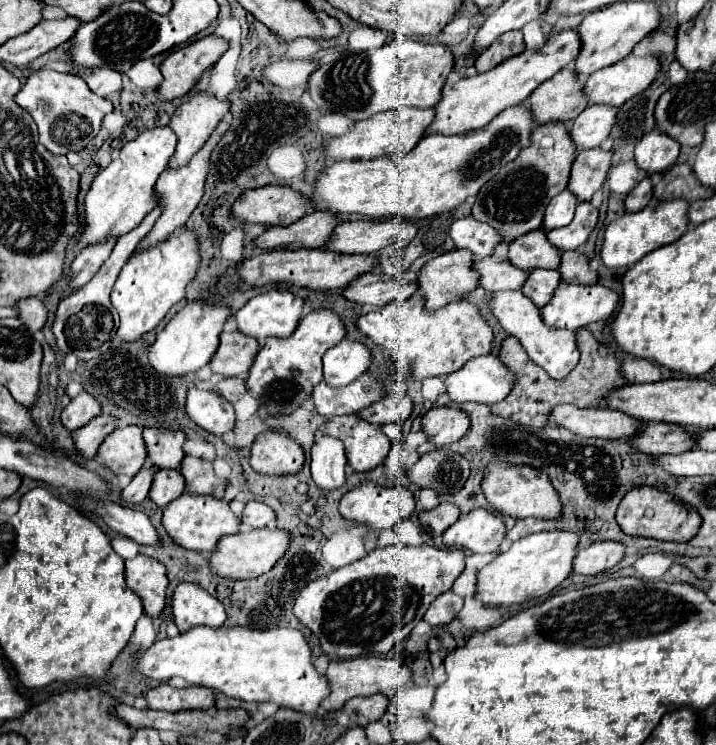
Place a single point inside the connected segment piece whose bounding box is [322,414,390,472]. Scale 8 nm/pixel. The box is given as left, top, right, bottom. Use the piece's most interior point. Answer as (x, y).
(366, 446)

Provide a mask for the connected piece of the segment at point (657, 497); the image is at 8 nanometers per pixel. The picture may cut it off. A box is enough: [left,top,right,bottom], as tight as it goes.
[618,486,700,536]

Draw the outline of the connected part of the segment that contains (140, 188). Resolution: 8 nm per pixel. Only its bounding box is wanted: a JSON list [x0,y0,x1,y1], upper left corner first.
[76,128,176,250]

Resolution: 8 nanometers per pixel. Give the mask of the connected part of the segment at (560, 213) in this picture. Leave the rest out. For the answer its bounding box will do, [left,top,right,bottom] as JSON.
[540,190,576,232]

